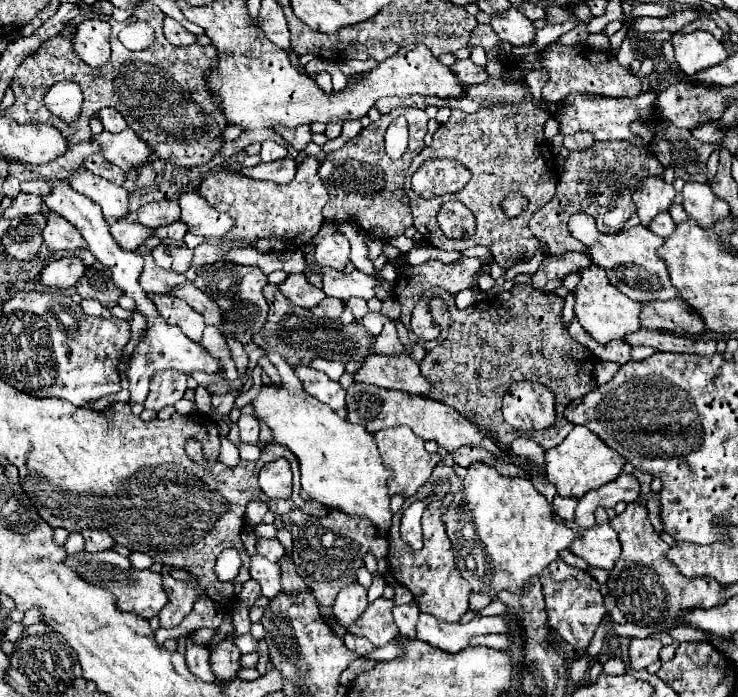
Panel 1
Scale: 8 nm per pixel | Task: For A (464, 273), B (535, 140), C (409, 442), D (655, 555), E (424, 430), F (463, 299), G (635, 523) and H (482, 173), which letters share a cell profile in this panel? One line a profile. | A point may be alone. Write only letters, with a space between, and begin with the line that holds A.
A
B H
C
D G
E
F

